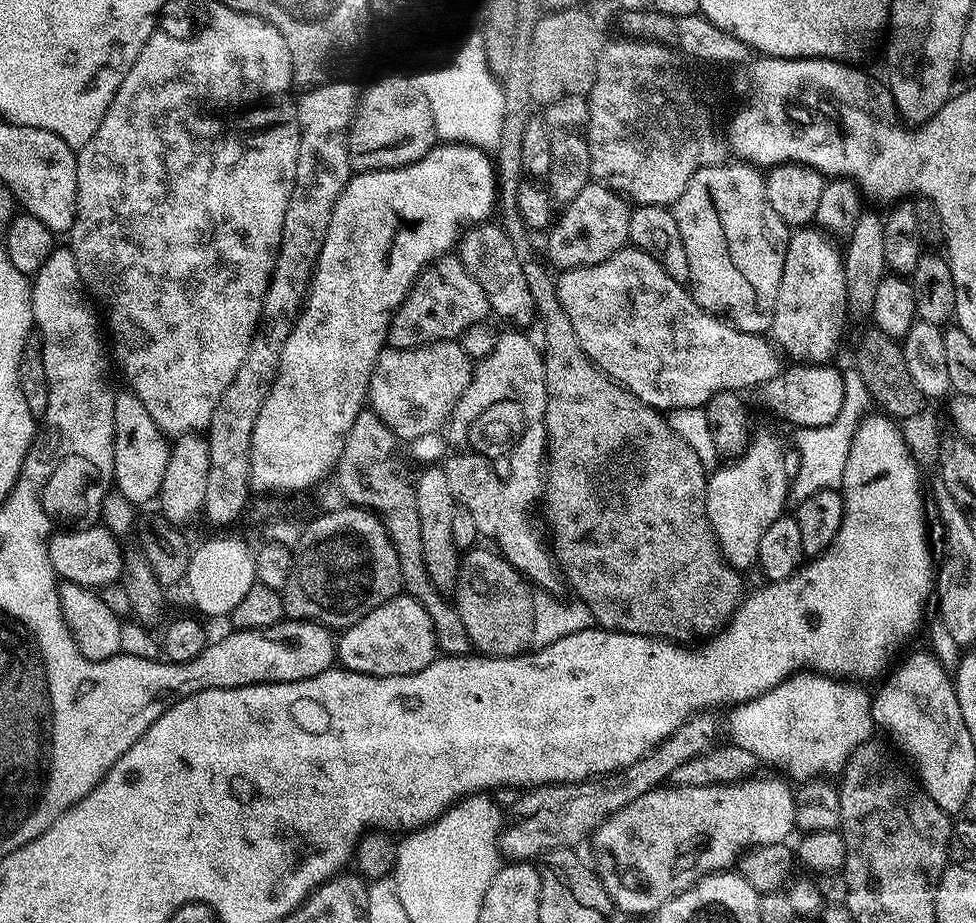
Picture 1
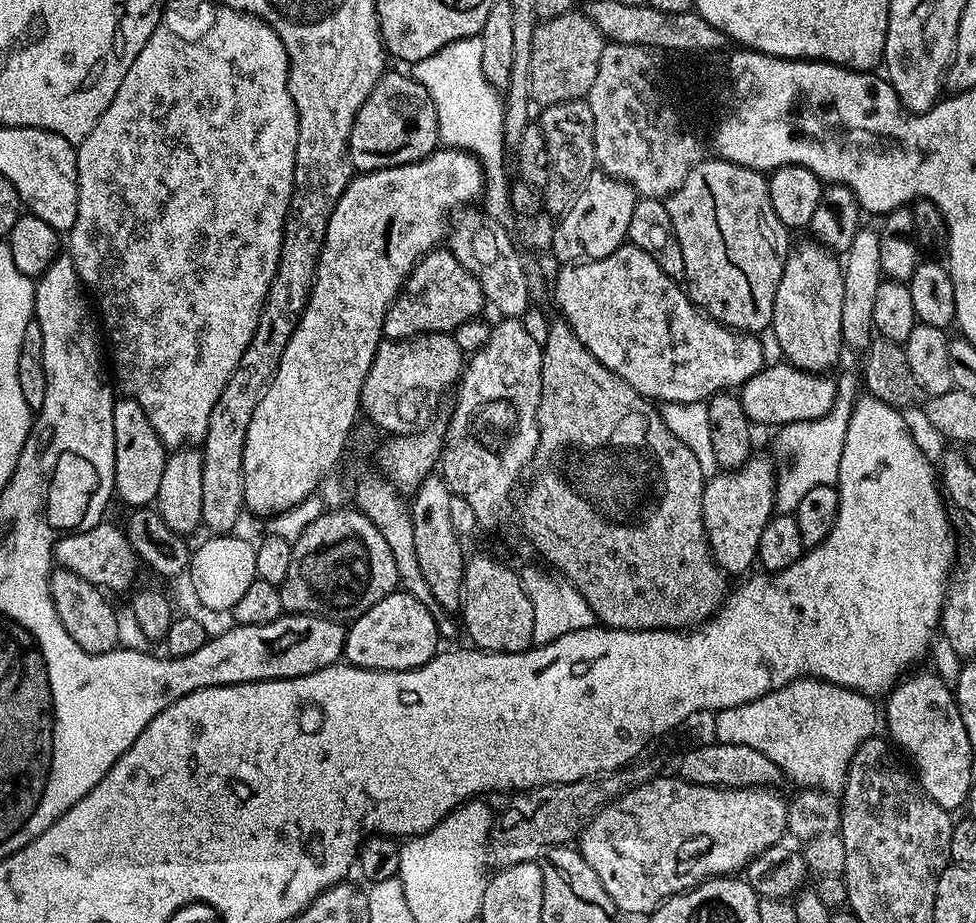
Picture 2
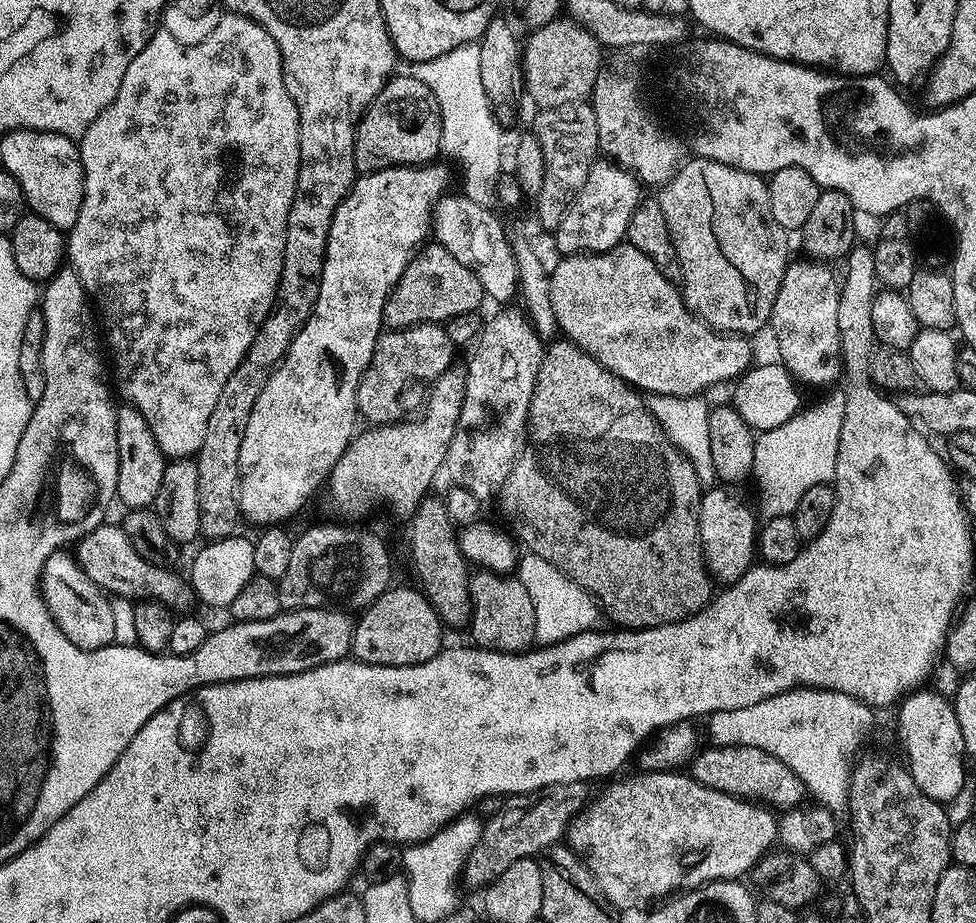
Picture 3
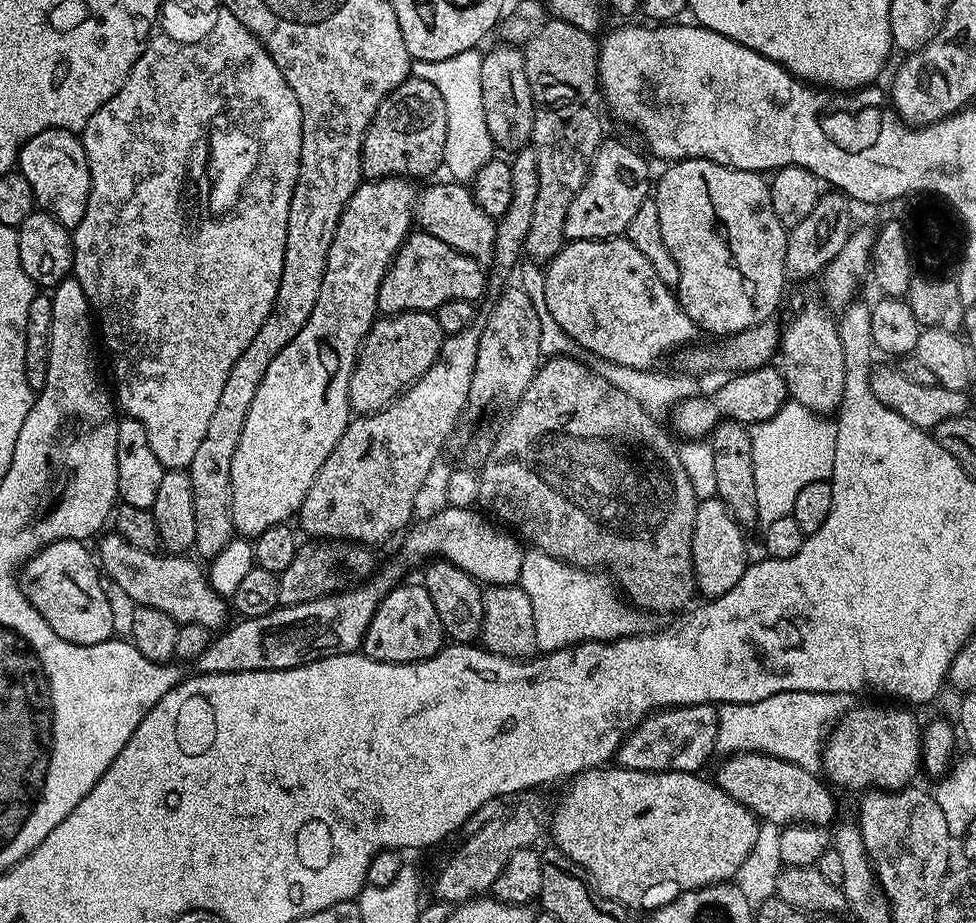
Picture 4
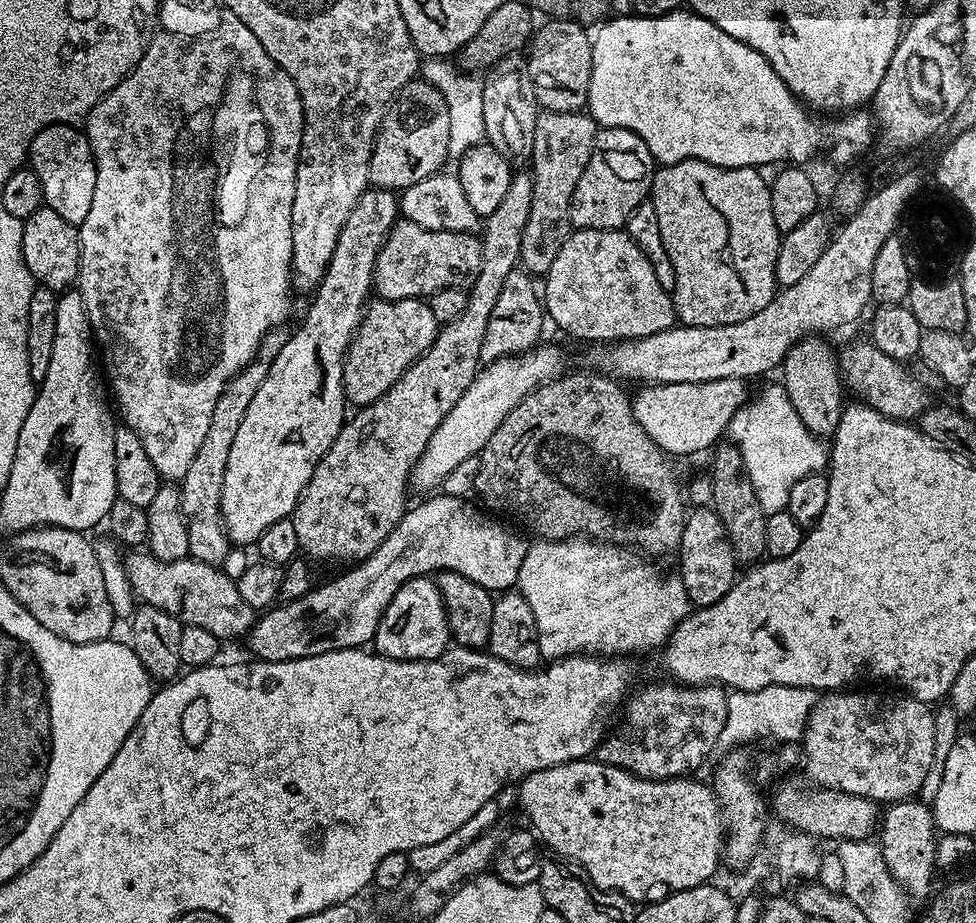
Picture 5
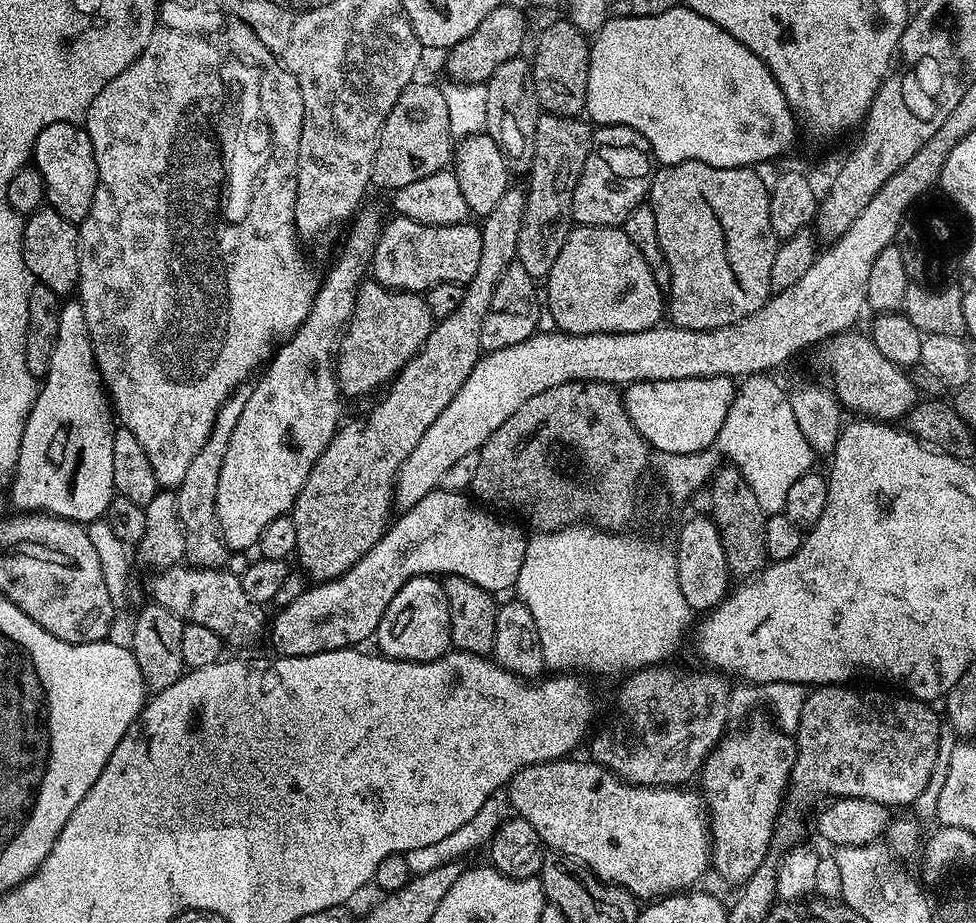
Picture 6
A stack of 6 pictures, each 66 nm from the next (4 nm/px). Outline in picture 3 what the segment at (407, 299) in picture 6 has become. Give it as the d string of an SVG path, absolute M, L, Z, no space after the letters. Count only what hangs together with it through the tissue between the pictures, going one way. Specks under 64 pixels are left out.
M439 323L414 324L409 328L393 328L381 331L374 346L374 354L358 382L356 391L356 411L361 417L368 419L369 425L394 424L403 421L416 407L425 403L426 393L442 373L453 367L452 351L454 345L447 337L447 330Z

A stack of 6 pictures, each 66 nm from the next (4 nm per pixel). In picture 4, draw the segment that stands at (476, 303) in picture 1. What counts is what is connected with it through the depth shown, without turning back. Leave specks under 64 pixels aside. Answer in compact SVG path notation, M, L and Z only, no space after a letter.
M413 230L396 251L392 265L378 286L377 309L384 314L398 312L431 312L451 300L478 301L484 292L485 269L473 256L446 246L442 238L434 238L423 230Z

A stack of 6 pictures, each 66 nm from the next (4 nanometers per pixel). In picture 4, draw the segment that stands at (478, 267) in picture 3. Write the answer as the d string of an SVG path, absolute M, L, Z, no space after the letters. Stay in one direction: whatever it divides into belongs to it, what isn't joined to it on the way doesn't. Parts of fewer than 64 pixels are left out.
M447 182L448 184L432 184L419 193L414 209L414 220L423 231L434 238L442 238L446 246L454 246L467 256L473 256L484 266L492 259L494 238L496 237L496 220L472 197L471 191L463 183Z

